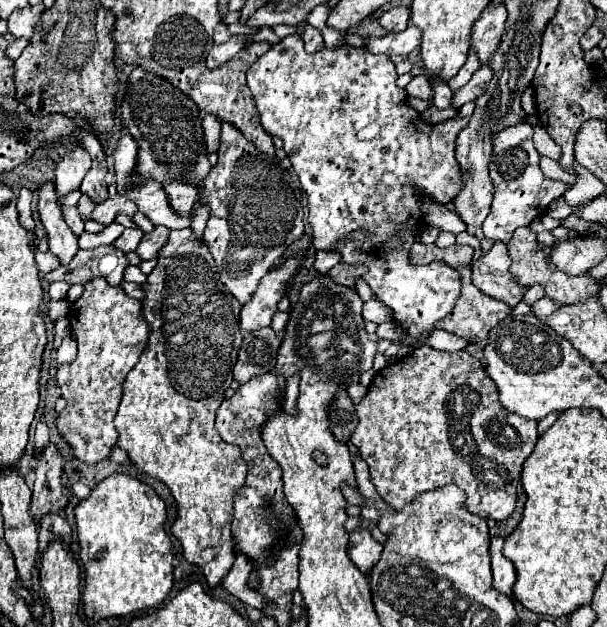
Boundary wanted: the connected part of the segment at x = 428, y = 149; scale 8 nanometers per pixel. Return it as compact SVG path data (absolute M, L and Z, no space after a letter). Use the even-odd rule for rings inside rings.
M293 34L293 36L287 36L283 38L279 44L271 46L269 52L265 52L249 70L247 70L247 86L255 98L255 104L257 104L257 110L261 114L261 124L263 128L273 134L273 136L279 136L283 140L283 150L287 152L305 192L307 192L307 198L309 198L309 224L311 224L311 232L313 232L313 248L315 250L331 250L331 252L339 252L341 254L341 264L363 264L367 270L363 272L363 280L371 286L371 290L377 294L377 298L389 306L393 310L393 318L395 322L413 338L427 338L435 324L447 316L453 306L455 306L455 298L459 298L461 291L461 282L459 280L459 273L457 270L449 267L447 264L441 261L435 261L430 264L422 266L413 266L409 264L409 250L415 242L415 238L409 238L409 242L405 242L405 246L397 246L397 250L389 250L389 246L385 246L385 238L389 238L389 234L393 234L393 226L397 226L397 222L417 222L417 218L423 218L421 214L421 200L423 198L429 198L437 204L449 204L453 202L453 198L461 192L461 182L463 182L463 172L461 168L457 166L457 160L455 160L455 140L457 140L457 132L461 132L467 124L469 124L469 118L465 116L459 116L459 118L453 118L453 120L447 120L443 124L425 124L423 120L415 120L411 122L409 120L409 104L407 104L407 94L403 88L399 88L395 84L397 80L397 72L395 72L395 64L389 60L389 56L385 54L371 54L369 50L365 48L353 48L353 46L341 46L337 50L329 50L329 48L323 48L321 52L315 52L315 54L307 54L303 50L303 38L299 34ZM353 232L367 232L367 234L373 234L373 238L369 236L363 236L363 238L355 238L351 236Z

